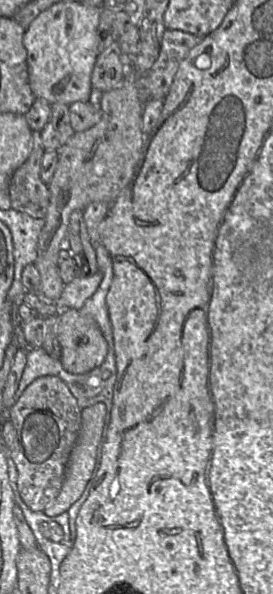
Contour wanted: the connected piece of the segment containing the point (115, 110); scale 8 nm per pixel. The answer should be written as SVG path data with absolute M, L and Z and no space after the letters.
M124 53L120 58L124 65L123 81L117 88L101 93L98 104L100 121L88 130L75 132L57 150L58 164L48 183L49 206L39 235L35 261L40 273L38 293L49 301L58 302L65 286L58 272L58 259L65 244L71 214L83 211L92 202L110 205L136 175L152 137L152 133L147 137L142 130L144 103L136 88L136 72L131 58Z

